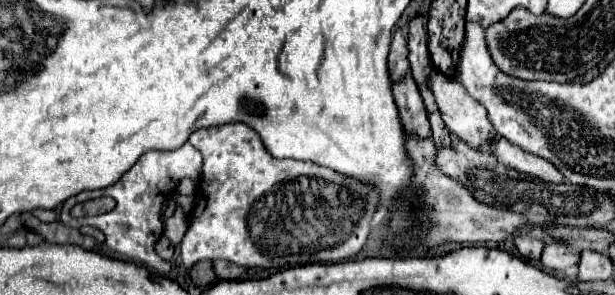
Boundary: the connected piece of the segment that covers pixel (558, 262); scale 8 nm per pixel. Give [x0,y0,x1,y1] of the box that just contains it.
[542,243,580,271]

